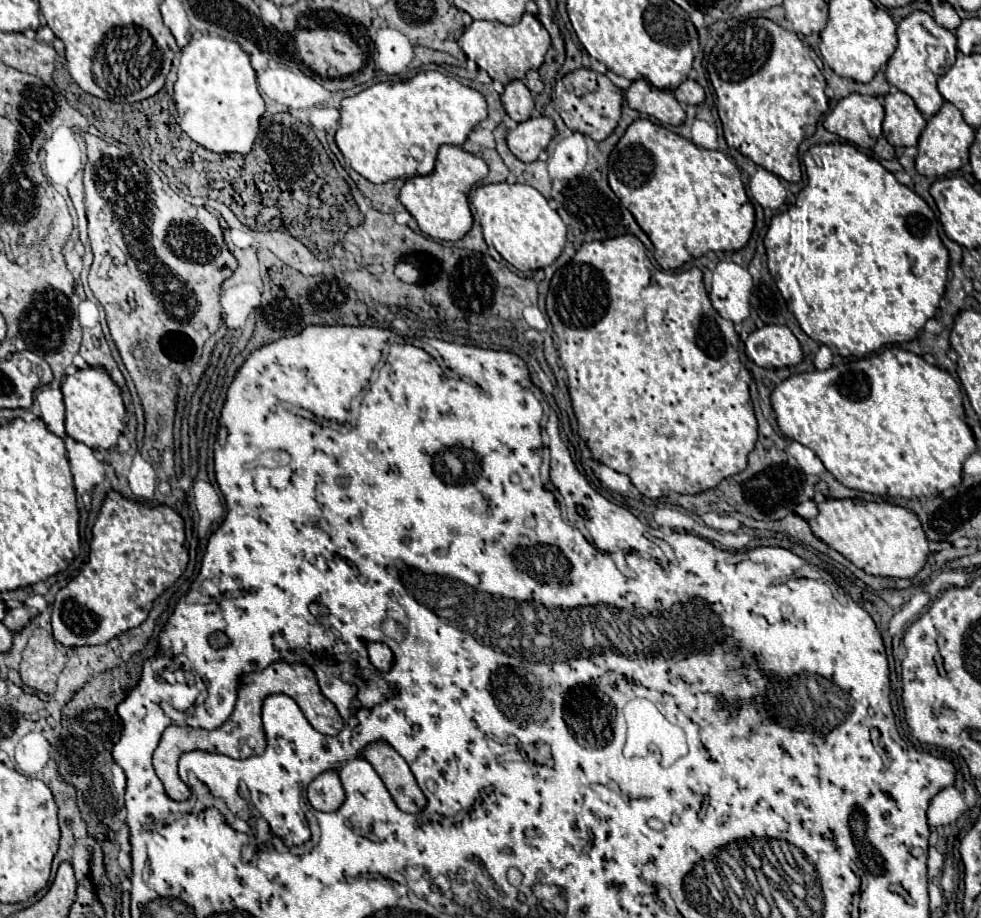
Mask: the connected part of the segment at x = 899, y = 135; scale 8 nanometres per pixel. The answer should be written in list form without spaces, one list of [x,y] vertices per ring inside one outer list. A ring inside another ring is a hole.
[[[892,91],[884,97],[886,119],[882,123],[884,137],[894,147],[916,145],[922,129],[926,127],[926,119],[914,105],[912,97],[902,91]]]

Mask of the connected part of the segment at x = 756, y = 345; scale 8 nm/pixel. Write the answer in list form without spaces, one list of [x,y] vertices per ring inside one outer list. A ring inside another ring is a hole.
[[[766,325],[748,335],[746,355],[760,367],[790,367],[802,361],[798,339],[786,325]]]

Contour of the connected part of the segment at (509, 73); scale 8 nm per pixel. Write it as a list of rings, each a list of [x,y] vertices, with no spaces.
[[[524,13],[520,23],[510,27],[496,21],[474,21],[458,39],[458,45],[480,69],[486,69],[492,79],[506,85],[514,79],[524,79],[526,71],[538,69],[544,63],[544,55],[550,47],[550,35],[534,15]]]

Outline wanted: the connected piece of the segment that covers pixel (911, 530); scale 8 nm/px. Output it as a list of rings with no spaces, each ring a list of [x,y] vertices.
[[[826,499],[818,503],[818,511],[820,513],[808,521],[814,535],[870,575],[912,579],[930,555],[928,537],[920,519],[910,509],[860,499]]]

